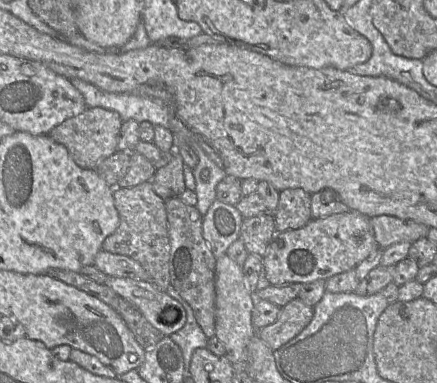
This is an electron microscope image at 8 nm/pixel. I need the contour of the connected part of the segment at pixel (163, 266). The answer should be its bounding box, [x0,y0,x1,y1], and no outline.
[102,181,171,291]

